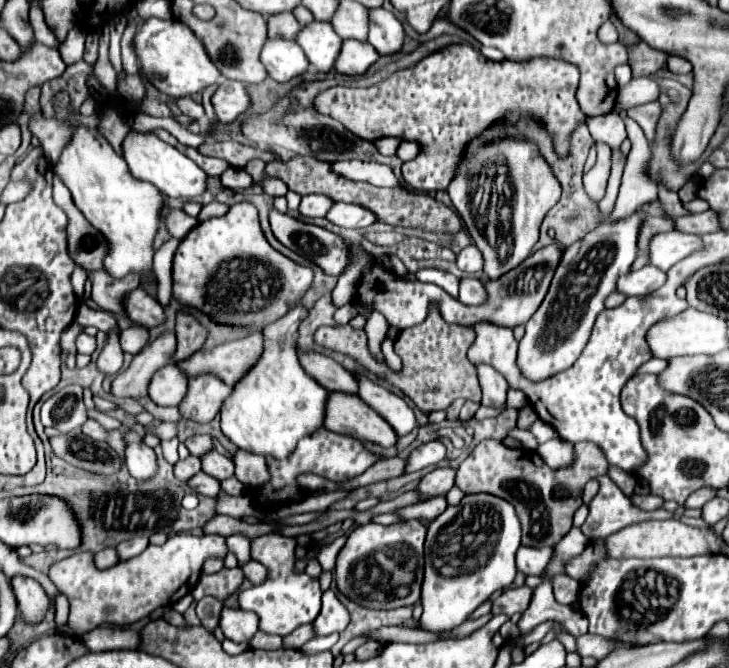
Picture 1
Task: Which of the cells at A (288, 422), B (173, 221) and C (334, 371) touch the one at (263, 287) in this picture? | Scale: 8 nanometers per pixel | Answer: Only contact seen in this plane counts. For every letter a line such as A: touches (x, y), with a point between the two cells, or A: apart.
A: touches (276, 320)
B: touches (190, 230)
C: apart

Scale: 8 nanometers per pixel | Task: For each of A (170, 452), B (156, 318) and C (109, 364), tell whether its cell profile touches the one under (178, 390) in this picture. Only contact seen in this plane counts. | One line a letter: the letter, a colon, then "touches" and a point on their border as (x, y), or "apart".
A: apart
B: apart
C: apart

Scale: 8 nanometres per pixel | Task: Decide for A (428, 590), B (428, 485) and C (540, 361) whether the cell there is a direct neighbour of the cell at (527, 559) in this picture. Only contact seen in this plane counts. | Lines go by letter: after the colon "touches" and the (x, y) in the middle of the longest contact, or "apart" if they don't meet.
A: touches (515, 558)
B: apart
C: apart

